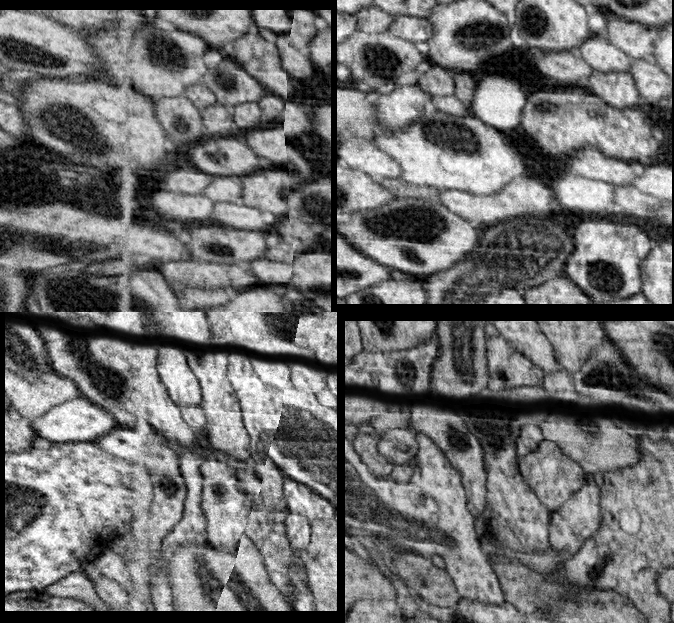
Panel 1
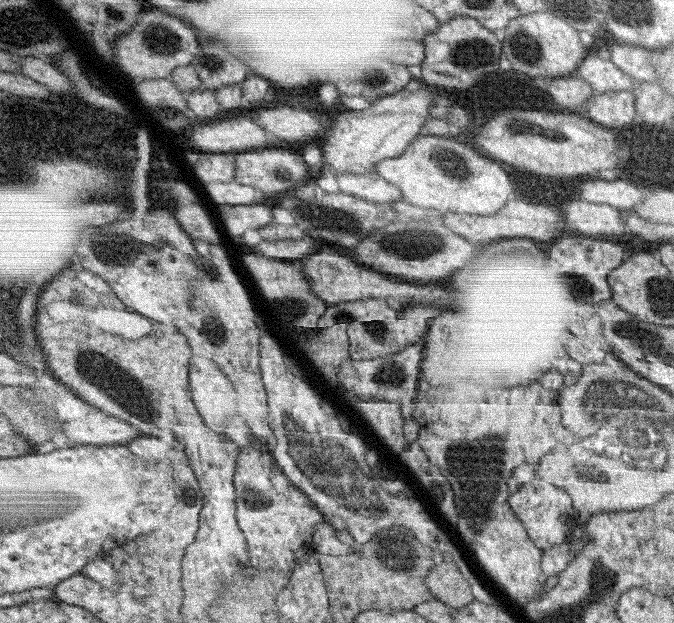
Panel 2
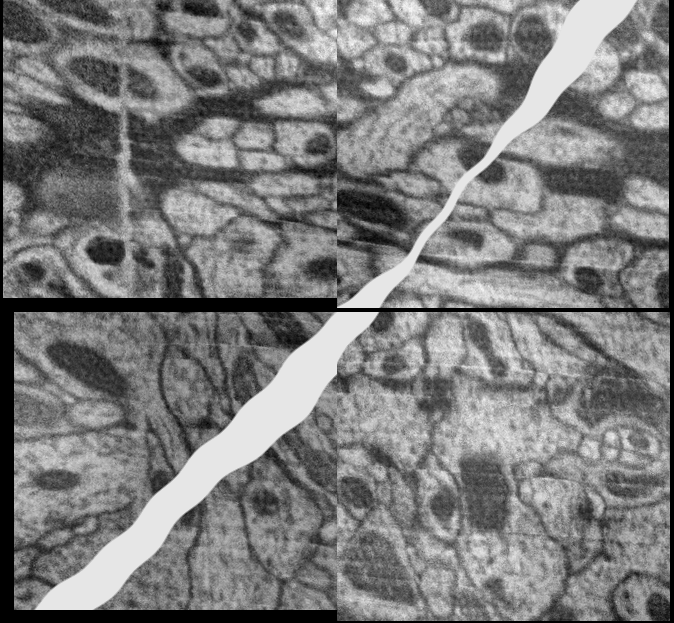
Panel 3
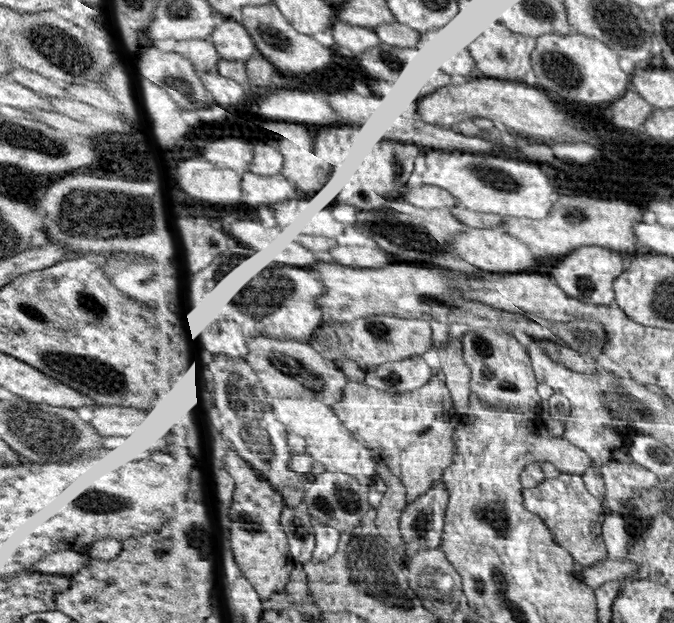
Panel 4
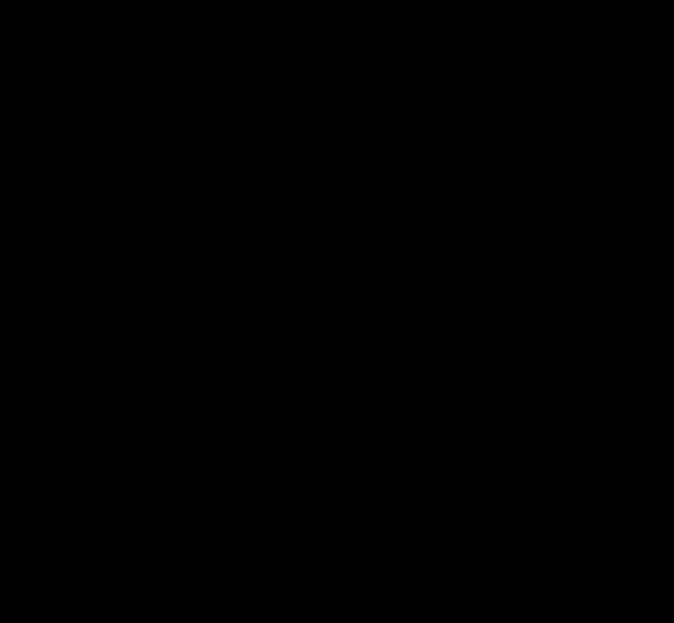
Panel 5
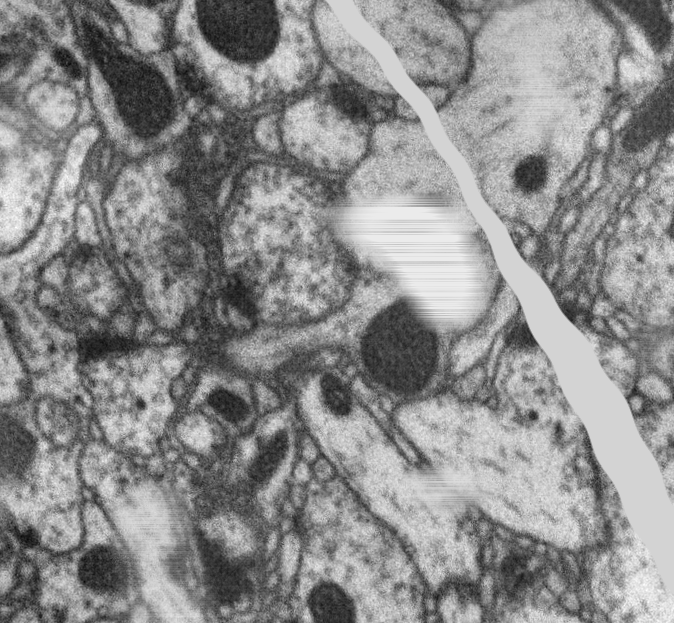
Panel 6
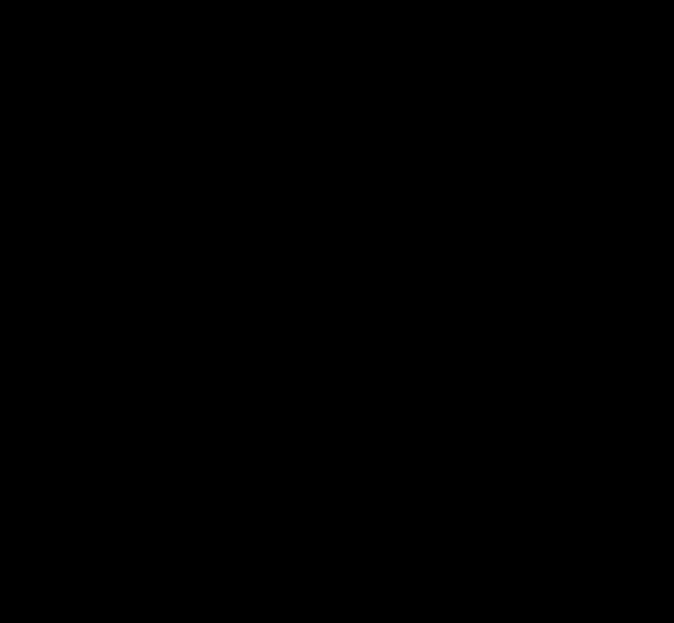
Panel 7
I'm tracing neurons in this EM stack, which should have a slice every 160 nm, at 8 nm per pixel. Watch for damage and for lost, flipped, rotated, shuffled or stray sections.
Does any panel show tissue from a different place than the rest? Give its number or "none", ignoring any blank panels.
6

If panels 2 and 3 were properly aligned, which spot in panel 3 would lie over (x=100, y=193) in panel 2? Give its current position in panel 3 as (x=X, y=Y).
(x=84, y=183)

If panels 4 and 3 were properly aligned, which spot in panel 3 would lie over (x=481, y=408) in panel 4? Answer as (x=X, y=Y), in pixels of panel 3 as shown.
(x=473, y=396)

